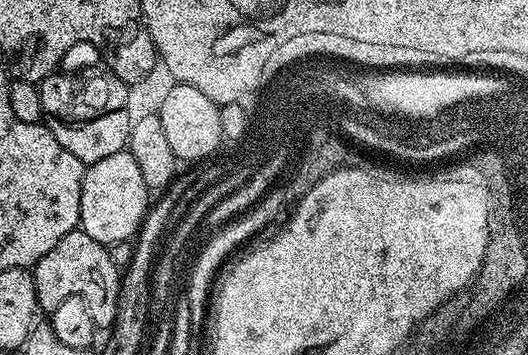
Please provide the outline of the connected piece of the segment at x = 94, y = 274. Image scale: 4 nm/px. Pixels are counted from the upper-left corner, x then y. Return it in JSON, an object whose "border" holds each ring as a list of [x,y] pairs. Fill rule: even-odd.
{"border":[[[74,230],[66,233],[46,257],[42,257],[31,268],[34,281],[36,305],[41,312],[50,313],[70,297],[82,297],[86,309],[90,309],[90,321],[94,321],[97,332],[111,332],[115,323],[115,310],[121,285],[122,271],[110,261],[110,253],[105,244],[94,241],[90,233]]]}

